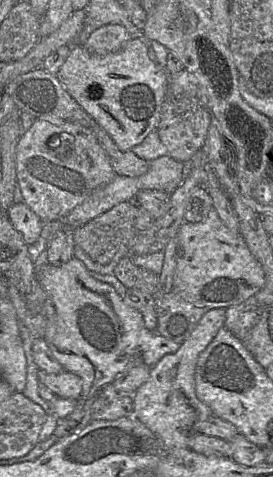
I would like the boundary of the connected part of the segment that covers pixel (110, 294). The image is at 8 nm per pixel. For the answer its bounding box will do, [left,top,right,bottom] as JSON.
[37,257,180,441]

